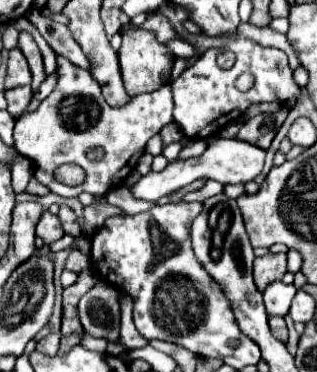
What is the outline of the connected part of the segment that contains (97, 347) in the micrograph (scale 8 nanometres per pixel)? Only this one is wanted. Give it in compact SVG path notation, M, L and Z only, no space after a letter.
M85 335L79 343L81 347L89 349L89 351L95 351L95 353L105 353L105 347L107 347L107 341L105 339L97 339L97 337L91 337L91 335Z

